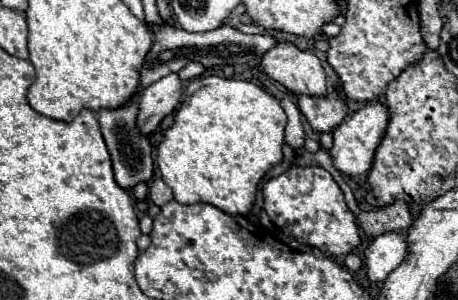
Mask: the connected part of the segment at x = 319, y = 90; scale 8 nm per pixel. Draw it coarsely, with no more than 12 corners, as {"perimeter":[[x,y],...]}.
{"perimeter":[[279,40],[261,70],[295,94],[327,94],[315,54]]}

